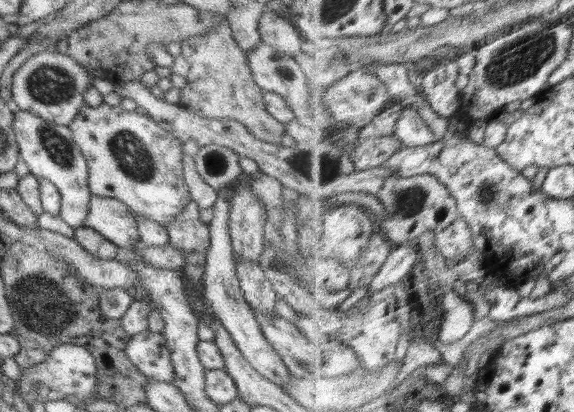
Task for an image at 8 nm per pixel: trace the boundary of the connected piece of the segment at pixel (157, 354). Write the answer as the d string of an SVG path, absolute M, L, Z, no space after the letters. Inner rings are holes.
M145 329L129 339L125 352L137 370L147 379L172 382L174 377L171 351L163 333Z

